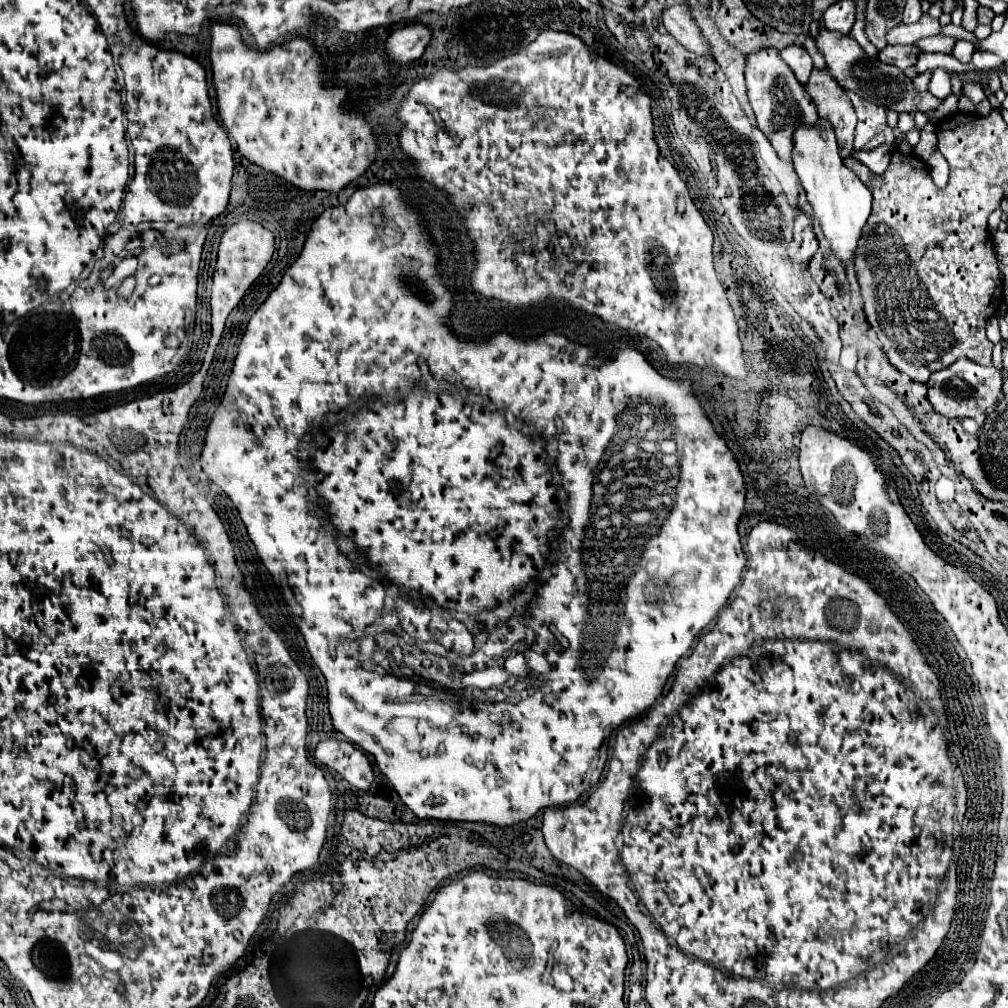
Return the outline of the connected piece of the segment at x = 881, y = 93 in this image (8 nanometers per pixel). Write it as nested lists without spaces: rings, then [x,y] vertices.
[[[821,26],[819,34],[815,36],[815,46],[825,56],[829,72],[839,80],[839,84],[843,88],[855,90],[859,96],[869,98],[871,102],[875,102],[879,106],[885,106],[895,112],[929,112],[929,110],[939,108],[943,102],[929,92],[917,94],[911,80],[901,70],[897,70],[895,66],[889,66],[889,64],[881,64],[879,58],[867,56],[865,50],[851,36],[841,36],[841,34],[831,32],[825,26]]]

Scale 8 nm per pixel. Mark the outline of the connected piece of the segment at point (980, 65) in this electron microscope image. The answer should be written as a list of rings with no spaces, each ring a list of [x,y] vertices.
[[[977,50],[973,54],[971,64],[975,66],[975,70],[989,70],[989,68],[997,68],[1001,64],[1001,60],[995,54],[991,54],[991,52],[979,52]]]

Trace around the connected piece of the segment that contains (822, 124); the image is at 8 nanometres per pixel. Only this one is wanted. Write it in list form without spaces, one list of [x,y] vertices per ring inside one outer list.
[[[819,120],[813,128],[797,128],[793,134],[793,142],[793,166],[801,180],[801,186],[807,192],[807,202],[811,204],[813,218],[821,224],[821,230],[831,244],[831,250],[839,264],[853,274],[855,248],[859,246],[863,226],[871,214],[871,192],[847,166],[843,166],[829,122]]]

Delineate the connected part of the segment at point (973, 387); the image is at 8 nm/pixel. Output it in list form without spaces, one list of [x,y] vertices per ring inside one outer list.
[[[957,360],[949,368],[935,372],[927,382],[927,398],[935,412],[947,418],[979,418],[999,402],[1003,394],[1003,376],[995,366],[981,366],[971,360]]]

